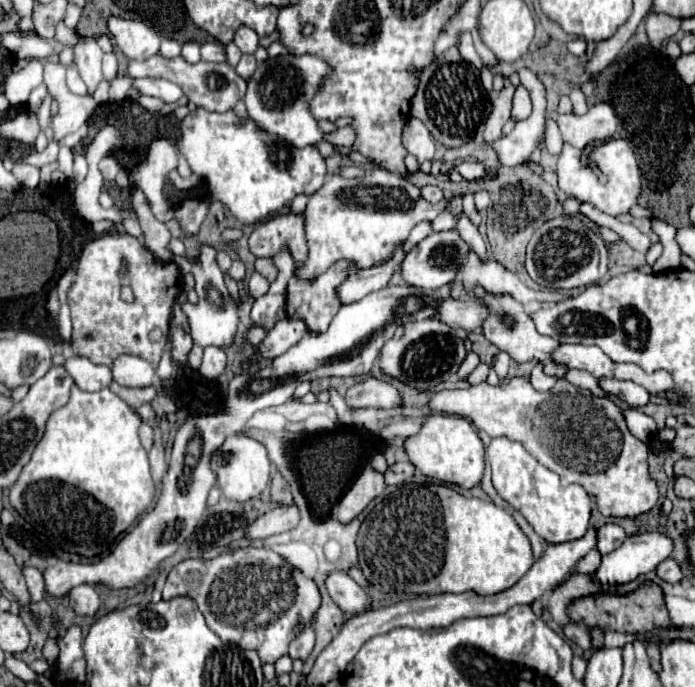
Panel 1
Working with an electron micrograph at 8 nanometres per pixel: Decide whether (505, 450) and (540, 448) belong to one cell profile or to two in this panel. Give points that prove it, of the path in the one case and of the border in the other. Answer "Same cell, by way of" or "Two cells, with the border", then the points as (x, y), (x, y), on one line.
Two cells, with the border (489, 439), (507, 437), (512, 441), (522, 443), (532, 457), (535, 457), (548, 469), (561, 475), (564, 483), (577, 483), (589, 494)

